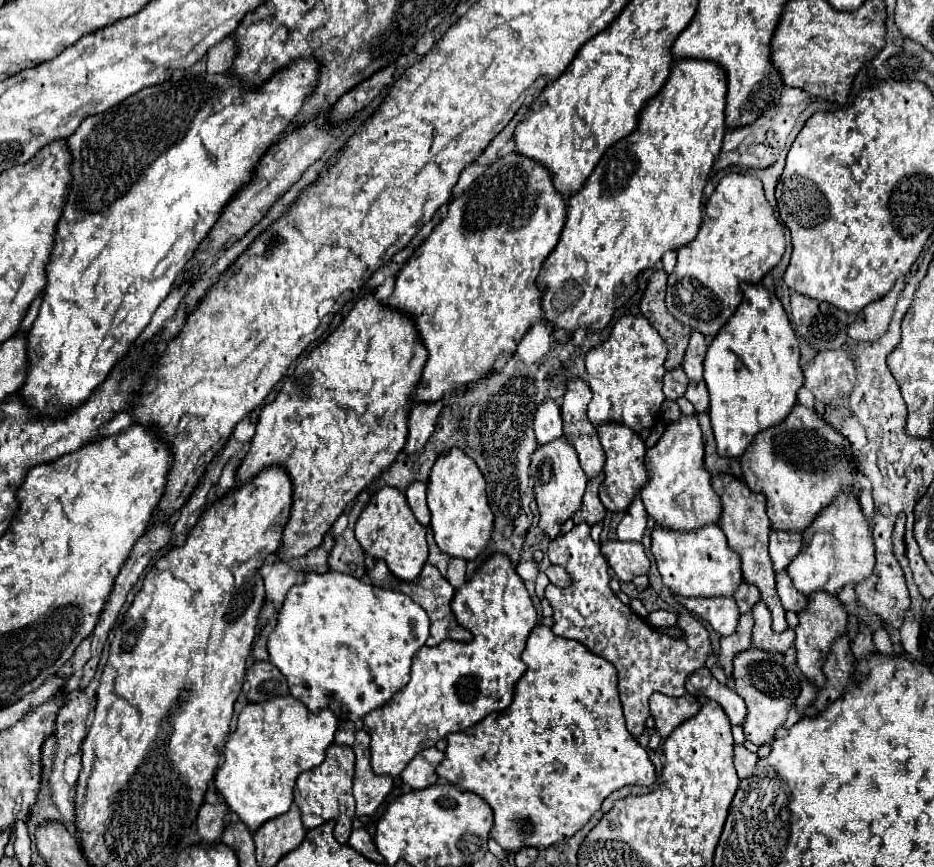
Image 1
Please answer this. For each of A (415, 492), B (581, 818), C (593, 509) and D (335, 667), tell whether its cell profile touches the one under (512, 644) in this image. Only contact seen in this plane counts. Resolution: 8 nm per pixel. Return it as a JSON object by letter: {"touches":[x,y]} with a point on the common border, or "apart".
{"A":"apart","B":{"touches":[513,692]},"C":"apart","D":{"touches":[399,690]}}

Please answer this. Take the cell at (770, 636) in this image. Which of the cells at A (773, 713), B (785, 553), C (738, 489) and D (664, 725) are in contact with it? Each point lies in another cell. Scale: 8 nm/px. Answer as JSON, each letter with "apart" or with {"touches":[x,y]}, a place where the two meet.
{"A":{"touches":[766,650]},"B":"apart","C":{"touches":[771,618]},"D":"apart"}

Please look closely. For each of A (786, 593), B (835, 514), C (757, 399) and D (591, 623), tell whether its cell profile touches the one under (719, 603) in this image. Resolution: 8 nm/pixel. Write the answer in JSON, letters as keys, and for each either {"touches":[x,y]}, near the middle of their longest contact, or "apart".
{"A":"apart","B":"apart","C":"apart","D":{"touches":[695,615]}}

